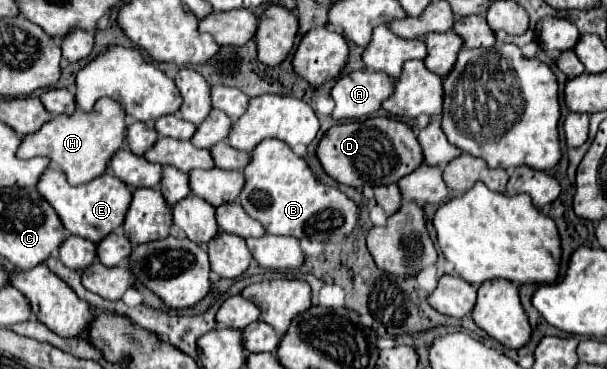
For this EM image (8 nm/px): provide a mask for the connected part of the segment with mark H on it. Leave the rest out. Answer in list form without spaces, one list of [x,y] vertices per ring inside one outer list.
[[[99,99],[91,113],[75,111],[73,115],[53,117],[39,133],[23,137],[23,145],[19,147],[19,157],[51,157],[53,165],[67,173],[71,185],[89,183],[95,177],[107,171],[109,159],[123,147],[125,143],[125,109],[121,103],[113,99]]]

